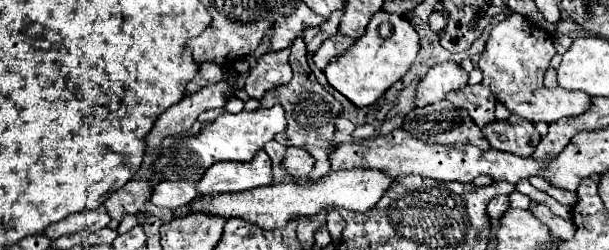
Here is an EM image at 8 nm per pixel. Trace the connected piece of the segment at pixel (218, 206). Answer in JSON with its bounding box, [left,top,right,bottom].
[194,169,392,229]

